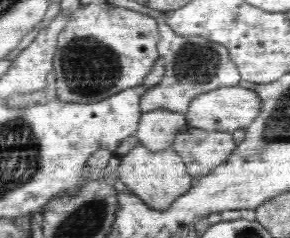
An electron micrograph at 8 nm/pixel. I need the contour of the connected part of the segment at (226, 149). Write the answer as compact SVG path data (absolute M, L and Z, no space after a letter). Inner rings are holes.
M187 124L175 134L172 148L186 164L187 172L196 179L223 164L235 146L229 132L207 132Z

